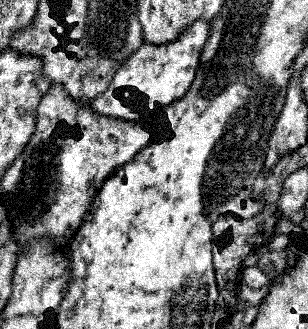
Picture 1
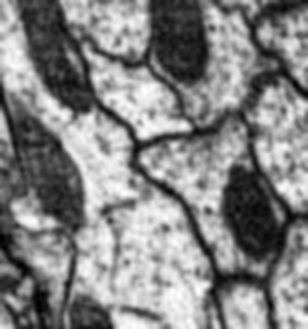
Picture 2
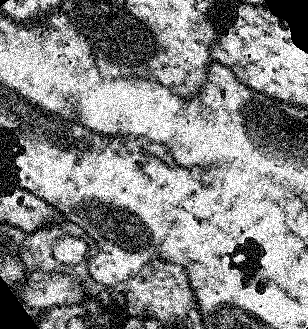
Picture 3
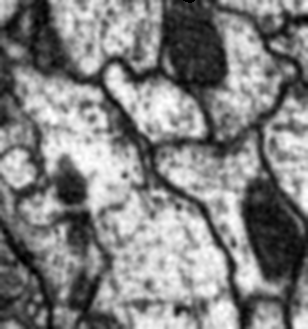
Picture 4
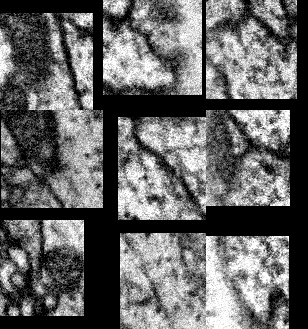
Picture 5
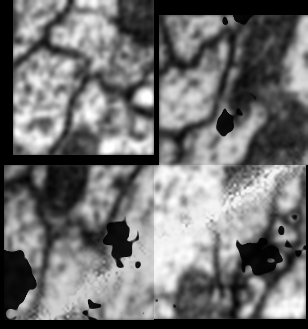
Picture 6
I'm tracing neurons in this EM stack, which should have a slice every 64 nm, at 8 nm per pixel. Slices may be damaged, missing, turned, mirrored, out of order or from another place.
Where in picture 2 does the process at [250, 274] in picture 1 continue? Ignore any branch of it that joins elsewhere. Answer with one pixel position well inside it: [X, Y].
[27, 290]

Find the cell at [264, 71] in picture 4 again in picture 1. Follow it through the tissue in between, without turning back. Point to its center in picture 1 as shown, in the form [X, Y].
[85, 28]

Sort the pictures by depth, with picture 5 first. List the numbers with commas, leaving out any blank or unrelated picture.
5, 6, 1, 2, 3, 4

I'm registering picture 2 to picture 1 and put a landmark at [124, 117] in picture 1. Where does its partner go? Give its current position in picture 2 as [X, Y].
[160, 133]

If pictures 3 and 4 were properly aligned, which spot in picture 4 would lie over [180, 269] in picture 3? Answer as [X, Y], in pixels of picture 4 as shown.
[92, 251]

